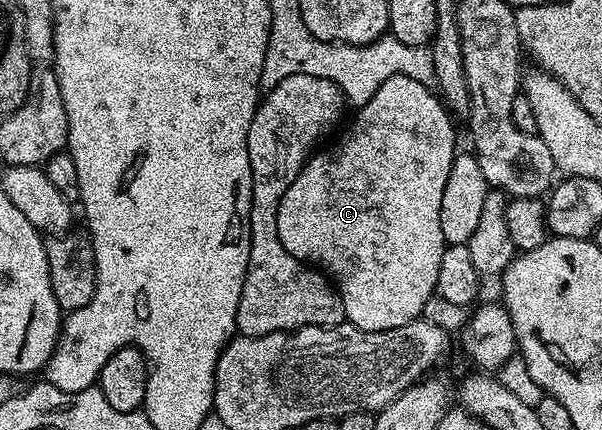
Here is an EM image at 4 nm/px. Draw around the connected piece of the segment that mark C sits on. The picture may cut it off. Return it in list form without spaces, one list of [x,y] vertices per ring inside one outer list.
[[[394,76],[381,82],[377,94],[373,94],[369,102],[358,105],[356,112],[359,113],[356,114],[351,129],[336,142],[335,149],[332,152],[316,151],[297,174],[293,186],[285,190],[281,198],[281,206],[277,210],[277,234],[281,238],[281,246],[285,246],[285,250],[289,250],[293,258],[303,261],[308,266],[318,266],[323,270],[331,268],[330,275],[337,285],[346,323],[366,332],[384,332],[420,319],[423,315],[423,307],[429,302],[431,296],[436,295],[437,273],[447,247],[444,234],[441,233],[441,194],[445,194],[445,182],[449,178],[449,170],[457,155],[455,128],[451,125],[452,113],[448,112],[447,105],[442,99],[428,85],[408,76]]]

